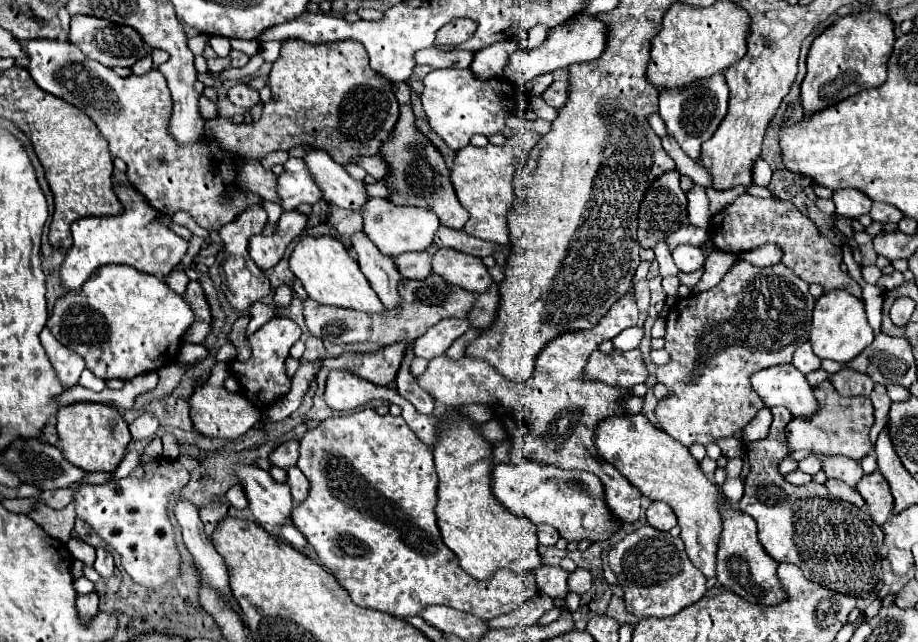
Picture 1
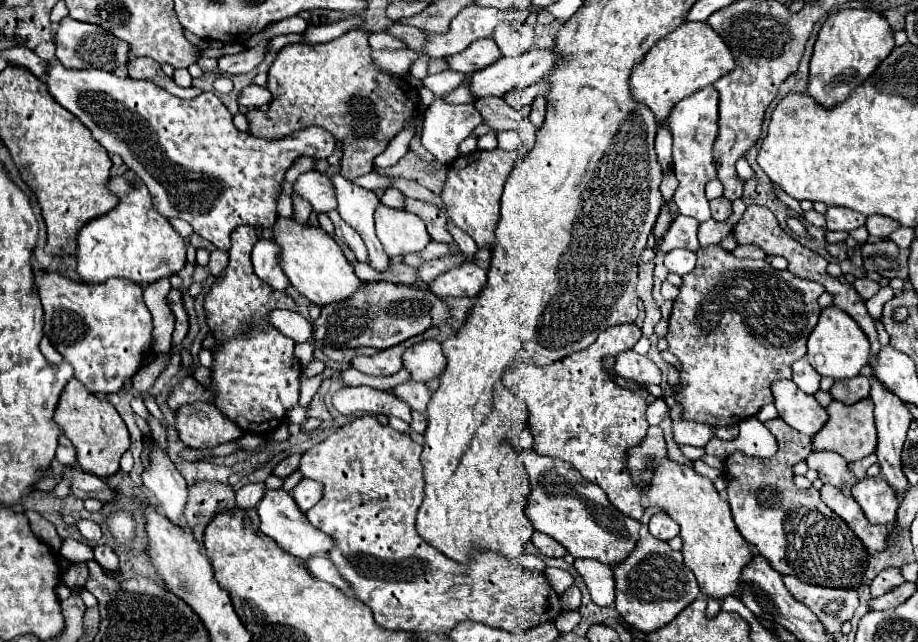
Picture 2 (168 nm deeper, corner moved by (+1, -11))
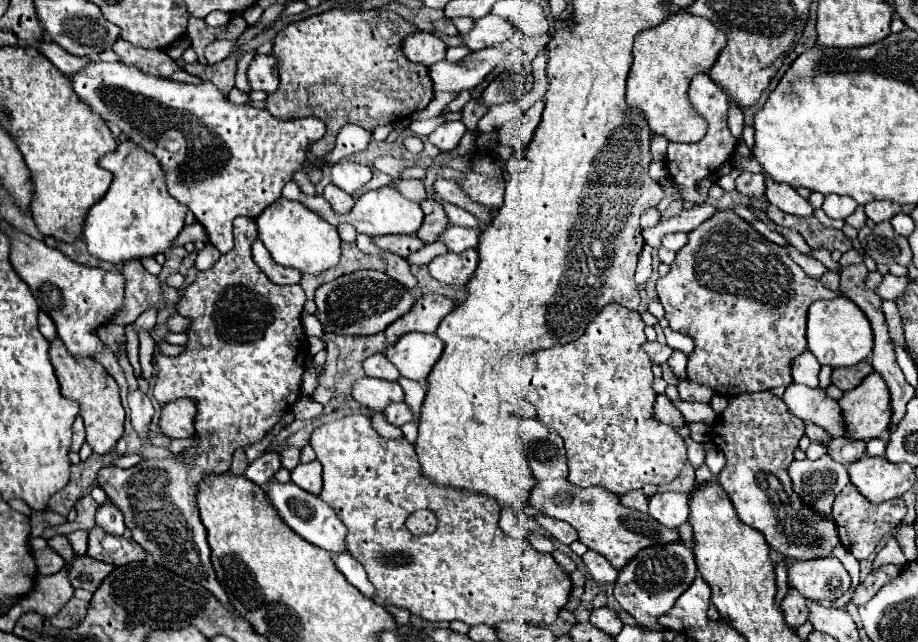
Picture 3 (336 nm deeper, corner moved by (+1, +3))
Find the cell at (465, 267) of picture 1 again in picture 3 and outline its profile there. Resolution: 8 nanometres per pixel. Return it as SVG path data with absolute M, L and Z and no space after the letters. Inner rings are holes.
M465 250L461 254L447 252L433 258L429 264L429 274L447 286L465 286L477 268L477 250Z

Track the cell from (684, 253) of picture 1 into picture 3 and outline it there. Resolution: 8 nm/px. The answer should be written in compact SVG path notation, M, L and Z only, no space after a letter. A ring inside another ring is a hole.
M673 232L673 234L667 234L667 236L661 238L661 246L667 248L667 250L677 252L685 244L685 240L687 240L685 232Z

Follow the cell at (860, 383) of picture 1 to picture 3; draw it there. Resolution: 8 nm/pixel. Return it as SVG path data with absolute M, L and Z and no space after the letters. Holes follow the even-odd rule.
M859 362L859 364L849 366L849 368L835 368L833 370L833 384L837 388L841 388L843 392L851 390L851 388L859 386L861 380L871 374L871 370L873 368L871 368L869 362Z

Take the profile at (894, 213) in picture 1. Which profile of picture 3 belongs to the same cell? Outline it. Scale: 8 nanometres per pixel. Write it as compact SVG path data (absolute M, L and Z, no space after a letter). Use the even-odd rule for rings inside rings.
M875 200L875 202L869 202L865 204L865 214L867 218L871 218L873 222L883 222L883 220L889 220L893 218L895 214L901 212L901 206L895 204L895 202L889 202L889 200Z

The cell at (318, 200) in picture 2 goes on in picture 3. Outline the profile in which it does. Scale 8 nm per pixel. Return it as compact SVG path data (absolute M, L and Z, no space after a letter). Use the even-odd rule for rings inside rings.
M337 162L331 166L331 174L333 174L333 184L349 194L353 194L357 188L361 188L373 178L371 168L357 162Z

